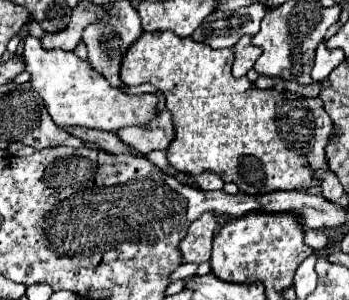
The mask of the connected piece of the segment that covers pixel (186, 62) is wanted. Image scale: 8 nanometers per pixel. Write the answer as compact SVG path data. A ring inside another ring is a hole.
M171 31L143 33L135 45L131 45L121 61L119 77L125 85L151 83L155 85L167 101L167 111L173 117L175 139L167 147L167 159L177 171L197 175L201 171L211 171L221 175L223 181L233 181L247 195L269 193L275 189L293 191L315 187L315 169L327 169L325 145L331 133L331 117L323 109L323 101L301 97L285 89L257 89L247 77L233 77L231 65L235 51L211 49L207 43L199 43L193 37L175 37Z

